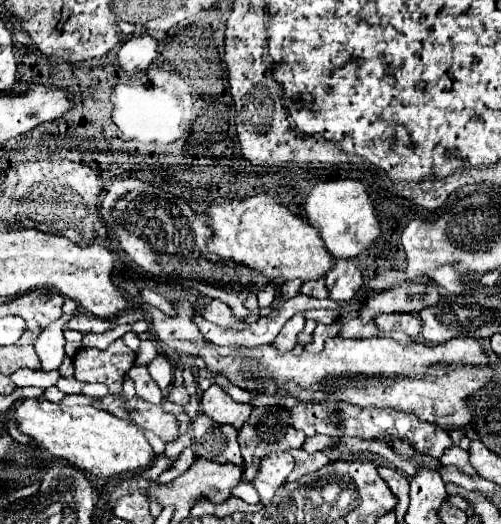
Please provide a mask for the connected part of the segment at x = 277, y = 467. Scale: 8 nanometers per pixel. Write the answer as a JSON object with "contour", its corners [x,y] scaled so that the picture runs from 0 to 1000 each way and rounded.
{"contour":[[[553,863],[521,882],[521,901],[505,916],[505,927],[521,943],[521,962],[537,962],[549,935],[573,916],[585,897],[585,870],[577,863]]]}

